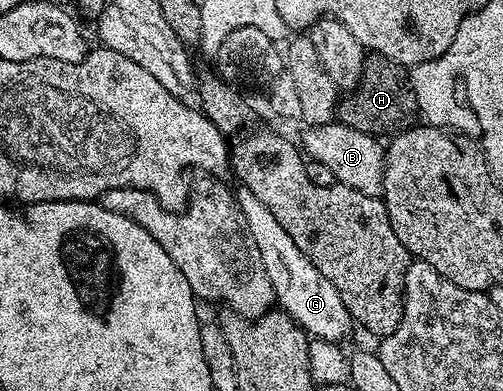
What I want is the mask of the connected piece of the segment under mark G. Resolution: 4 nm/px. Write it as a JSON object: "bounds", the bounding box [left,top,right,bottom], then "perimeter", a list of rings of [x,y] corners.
{"bounds":[235,186,355,341],"perimeter":[[[244,186],[238,187],[235,203],[241,209],[249,237],[262,255],[267,276],[274,287],[276,303],[312,339],[344,341],[344,336],[355,328],[355,321],[347,306],[343,306],[339,290],[335,290],[335,286],[331,286],[331,282],[327,282],[327,278],[323,278],[323,274],[315,270],[311,258],[307,258],[307,254],[303,254],[303,250],[299,250],[295,242],[291,242],[291,234],[287,234],[287,230],[279,226],[275,214],[271,214],[271,210],[267,210],[267,206],[263,206],[263,202],[259,202],[255,194],[251,194],[251,190]]]}

